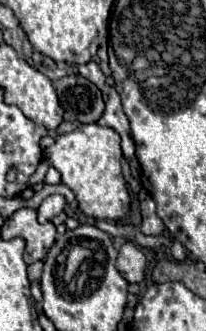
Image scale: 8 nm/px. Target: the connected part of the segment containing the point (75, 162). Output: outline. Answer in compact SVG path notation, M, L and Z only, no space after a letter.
M79 125L75 131L59 135L51 147L45 149L45 159L61 173L61 181L75 193L75 201L79 205L79 211L85 217L93 219L121 219L123 215L129 213L131 197L127 183L121 173L121 137L117 131L111 127L101 127L101 125Z

